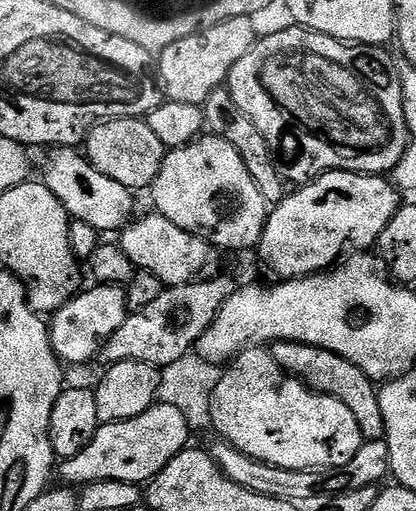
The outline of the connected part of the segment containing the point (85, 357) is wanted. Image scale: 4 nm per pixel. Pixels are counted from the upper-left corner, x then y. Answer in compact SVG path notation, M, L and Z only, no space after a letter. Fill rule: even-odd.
M96 283L91 287L93 289L85 288L71 297L50 317L48 337L52 340L52 350L65 366L84 365L91 357L95 358L98 353L98 342L118 331L118 327L122 327L130 312L128 300L121 286Z

